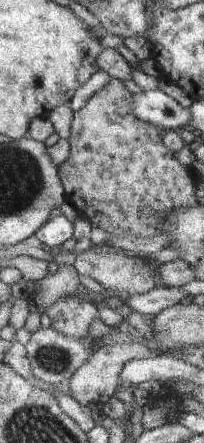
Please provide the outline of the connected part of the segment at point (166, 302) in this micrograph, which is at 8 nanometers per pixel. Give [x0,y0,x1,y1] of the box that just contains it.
[125,283,187,316]

